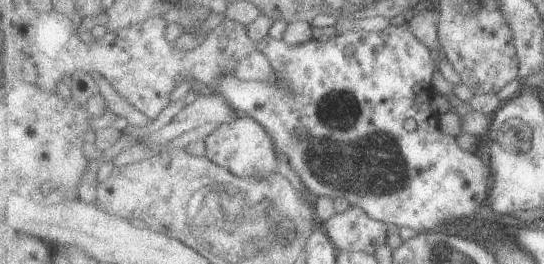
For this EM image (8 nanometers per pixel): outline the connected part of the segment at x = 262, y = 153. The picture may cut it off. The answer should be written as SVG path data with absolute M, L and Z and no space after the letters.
M249 117L236 118L233 122L222 124L206 139L209 157L214 163L227 167L232 173L249 176L274 176L279 172L279 154L269 133Z

